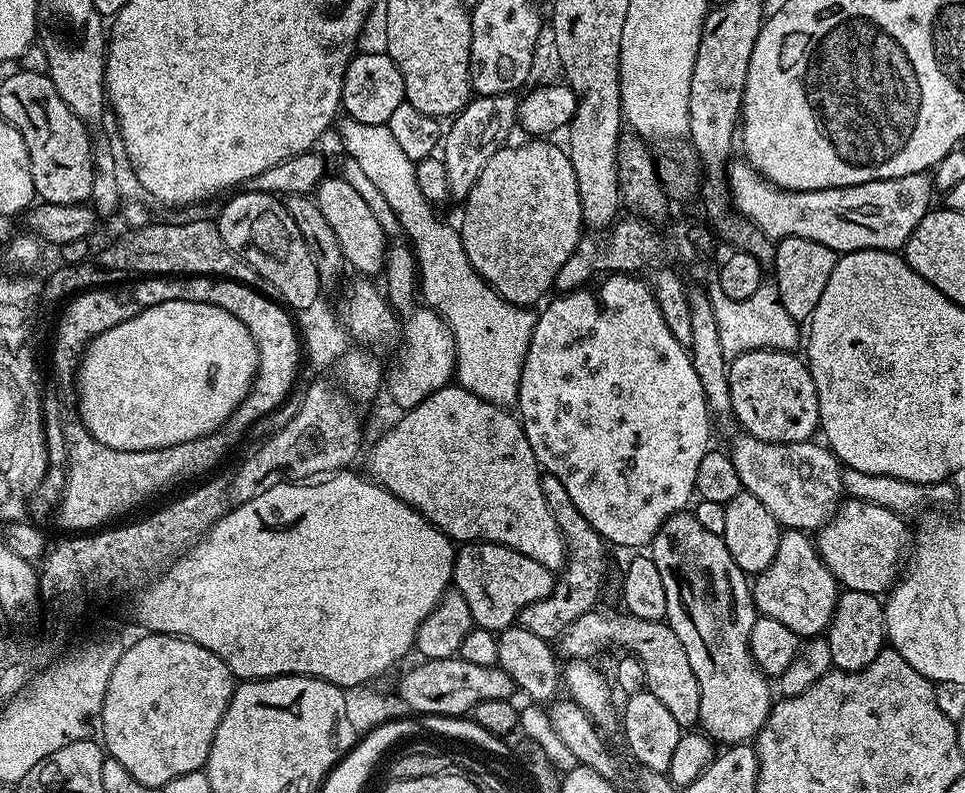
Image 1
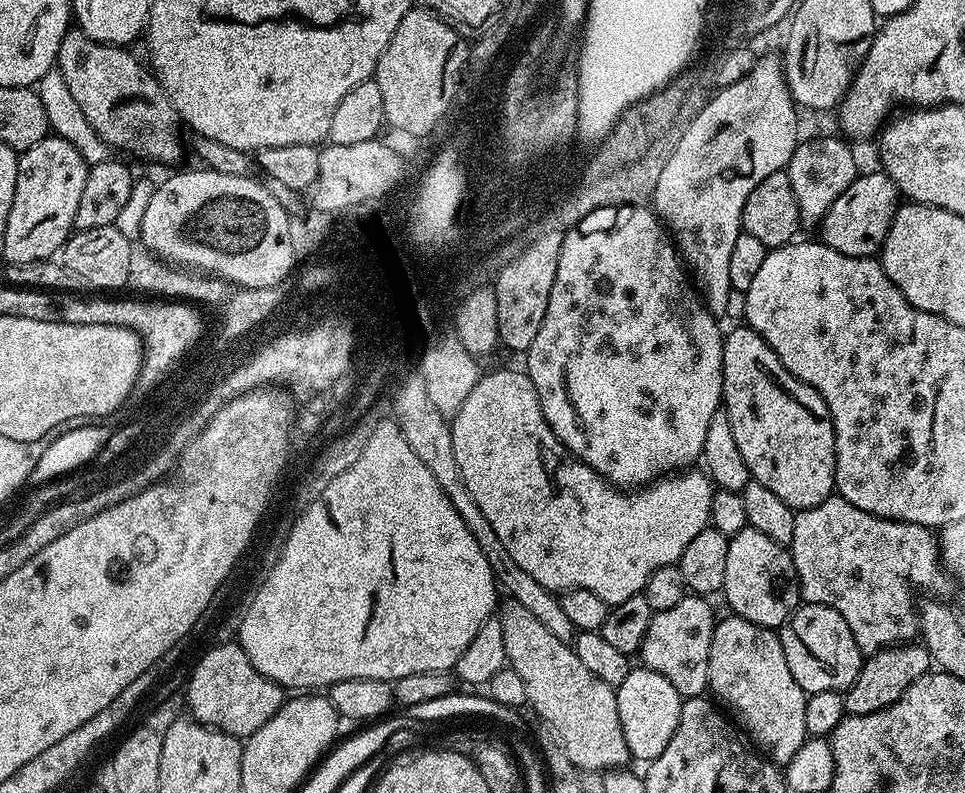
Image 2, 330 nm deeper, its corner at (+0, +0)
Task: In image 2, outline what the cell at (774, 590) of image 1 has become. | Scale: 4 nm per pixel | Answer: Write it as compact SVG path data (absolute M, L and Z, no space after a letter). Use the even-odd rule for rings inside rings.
M838 494L828 496L818 506L801 508L794 518L794 538L790 545L800 583L800 598L806 604L830 606L842 614L858 650L862 654L881 652L901 642L912 642L918 636L918 608L912 604L912 584L925 588L928 594L944 594L948 588L949 573L942 563L938 536L931 528L907 524L901 520L887 520L858 510Z

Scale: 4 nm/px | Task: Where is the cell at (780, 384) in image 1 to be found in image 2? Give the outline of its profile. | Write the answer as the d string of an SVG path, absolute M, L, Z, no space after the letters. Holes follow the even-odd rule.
M741 326L724 336L722 354L724 371L724 398L722 406L734 429L738 451L746 458L751 479L758 481L770 494L778 494L786 506L794 510L813 508L833 495L836 486L836 435L826 402L818 390L802 382L770 350L770 346L753 328Z

